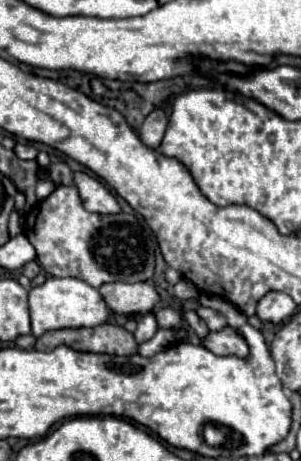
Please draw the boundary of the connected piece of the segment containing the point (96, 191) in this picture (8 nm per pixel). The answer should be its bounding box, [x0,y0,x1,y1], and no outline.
[74,172,120,214]

